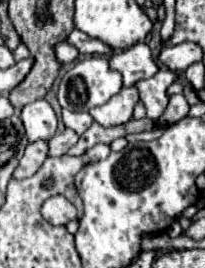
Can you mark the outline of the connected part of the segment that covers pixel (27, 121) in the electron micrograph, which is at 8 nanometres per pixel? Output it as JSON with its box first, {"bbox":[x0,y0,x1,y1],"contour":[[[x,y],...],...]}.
{"bbox":[20,98,58,142],"contour":[[[44,98],[26,104],[22,108],[22,112],[20,112],[20,120],[24,122],[26,136],[28,136],[30,142],[34,142],[34,140],[50,140],[56,134],[58,127],[54,108]]]}

